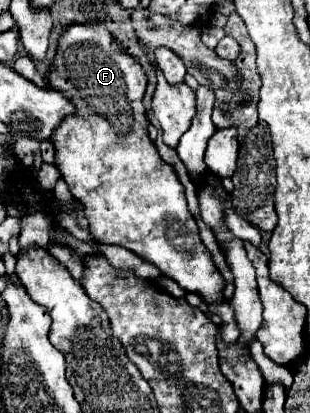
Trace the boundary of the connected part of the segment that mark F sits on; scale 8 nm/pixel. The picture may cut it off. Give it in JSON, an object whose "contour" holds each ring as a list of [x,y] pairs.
{"contour":[[[70,25],[58,41],[56,57],[48,71],[48,83],[66,95],[76,111],[62,119],[54,129],[50,143],[56,149],[54,165],[62,173],[62,179],[70,187],[70,193],[84,205],[84,213],[90,221],[90,233],[98,243],[120,245],[134,251],[138,257],[154,263],[166,277],[174,279],[182,289],[198,293],[206,303],[220,303],[224,279],[214,267],[212,257],[198,235],[198,225],[188,211],[184,187],[178,181],[174,169],[164,163],[148,137],[148,119],[142,105],[142,97],[148,85],[142,65],[122,51],[108,29],[96,29],[88,25]]]}

